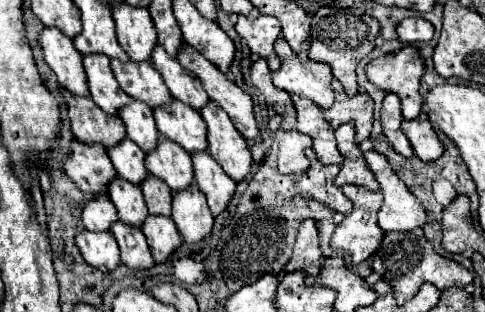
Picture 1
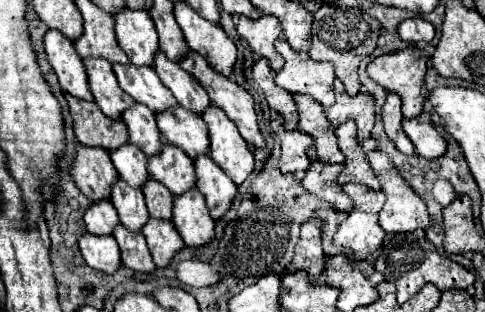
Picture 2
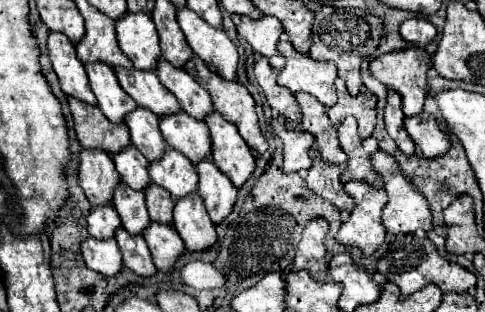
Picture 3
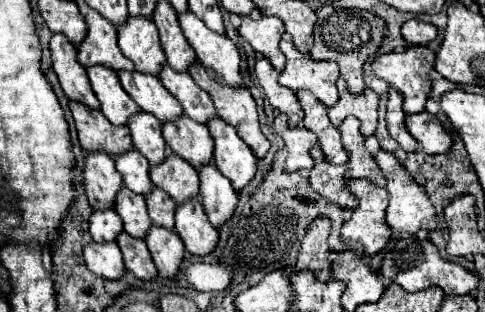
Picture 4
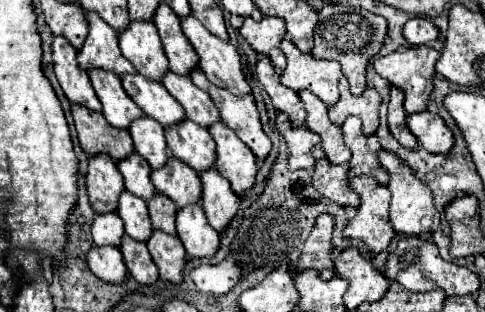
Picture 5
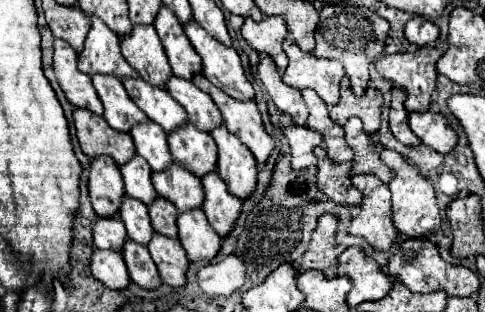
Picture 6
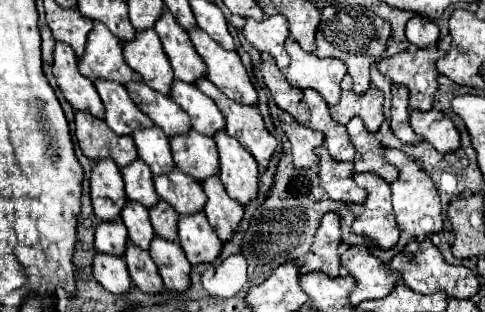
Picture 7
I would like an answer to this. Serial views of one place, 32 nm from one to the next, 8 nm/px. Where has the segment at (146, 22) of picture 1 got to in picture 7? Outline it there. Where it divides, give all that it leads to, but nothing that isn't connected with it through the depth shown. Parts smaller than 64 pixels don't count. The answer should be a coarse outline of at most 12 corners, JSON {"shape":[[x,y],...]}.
{"shape":[[152,28],[124,44],[128,66],[170,96],[174,72]]}

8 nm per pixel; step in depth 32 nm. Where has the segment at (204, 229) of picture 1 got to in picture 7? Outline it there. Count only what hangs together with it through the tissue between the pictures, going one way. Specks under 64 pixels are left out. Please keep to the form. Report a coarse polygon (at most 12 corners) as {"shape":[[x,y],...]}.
{"shape":[[204,212],[180,216],[180,246],[190,266],[210,264],[222,242]]}

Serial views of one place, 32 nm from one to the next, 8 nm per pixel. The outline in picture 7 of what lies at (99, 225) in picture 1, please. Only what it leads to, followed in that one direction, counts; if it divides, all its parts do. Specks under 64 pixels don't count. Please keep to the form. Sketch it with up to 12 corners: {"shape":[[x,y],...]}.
{"shape":[[122,220],[96,228],[96,250],[124,256],[128,246]]}

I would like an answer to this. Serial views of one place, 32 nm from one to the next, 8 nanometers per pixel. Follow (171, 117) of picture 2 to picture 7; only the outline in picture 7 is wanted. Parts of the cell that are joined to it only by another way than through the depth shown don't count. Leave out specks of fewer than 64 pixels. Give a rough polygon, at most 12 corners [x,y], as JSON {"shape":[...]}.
{"shape":[[172,138],[176,168],[196,182],[218,174],[212,138]]}

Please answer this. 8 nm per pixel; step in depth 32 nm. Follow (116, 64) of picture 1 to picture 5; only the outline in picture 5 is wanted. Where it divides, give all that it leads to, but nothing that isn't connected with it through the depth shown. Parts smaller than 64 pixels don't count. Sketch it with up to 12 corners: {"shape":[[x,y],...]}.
{"shape":[[122,76],[128,96],[164,128],[186,120],[162,84]]}

